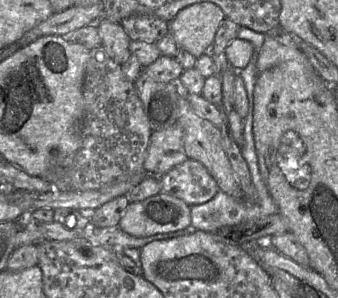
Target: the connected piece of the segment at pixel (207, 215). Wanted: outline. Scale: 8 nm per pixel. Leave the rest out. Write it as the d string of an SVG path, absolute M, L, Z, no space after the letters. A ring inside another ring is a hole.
M240 27L237 35L238 39L249 41L254 47L254 54L251 57L248 65L241 71L239 71L239 75L244 81L245 89L248 97L248 113L246 118L244 119L244 141L241 145L241 153L243 158L245 159L250 174L252 178L252 182L257 191L257 201L251 202L248 199L236 199L232 196L229 196L225 192L219 190L216 195L206 203L193 205L191 206L191 224L190 227L193 230L201 230L205 232L214 232L225 235L232 235L232 229L239 229L245 224L256 220L258 218L263 218L266 216L274 215L279 213L278 207L271 197L260 173L258 157L255 147L254 135L253 135L253 119L254 119L254 87L257 78L257 59L258 53L262 48L266 34L260 33L256 31L252 31L248 28Z

